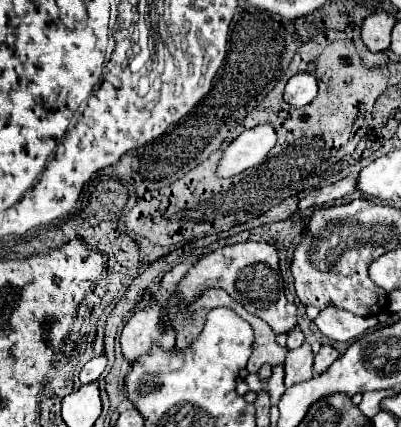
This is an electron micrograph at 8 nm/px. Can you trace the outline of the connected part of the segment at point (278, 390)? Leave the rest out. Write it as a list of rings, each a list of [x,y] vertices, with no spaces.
[[[275,367],[273,369],[273,375],[271,375],[271,379],[267,381],[267,391],[269,391],[269,397],[271,397],[271,401],[273,401],[273,405],[277,405],[279,401],[281,401],[281,395],[285,393],[285,385],[283,385],[283,375],[285,375],[285,371],[283,371],[283,367]]]

